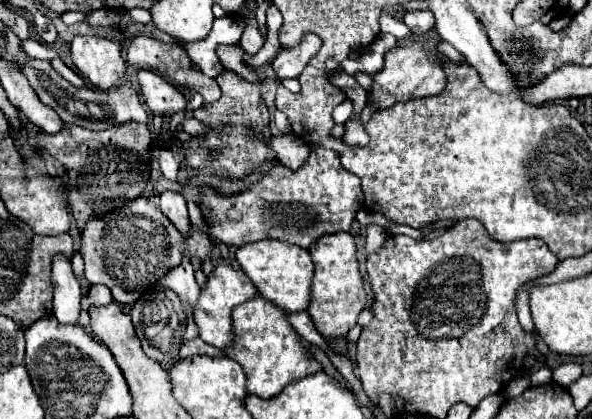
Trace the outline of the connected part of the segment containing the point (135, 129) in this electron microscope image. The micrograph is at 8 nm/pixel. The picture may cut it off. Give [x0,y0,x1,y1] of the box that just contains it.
[31,123,153,233]

